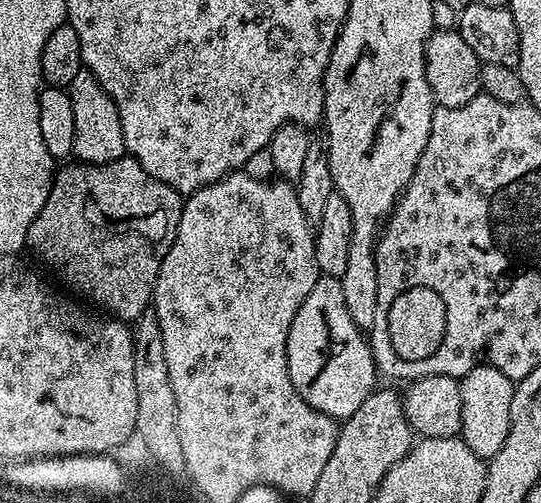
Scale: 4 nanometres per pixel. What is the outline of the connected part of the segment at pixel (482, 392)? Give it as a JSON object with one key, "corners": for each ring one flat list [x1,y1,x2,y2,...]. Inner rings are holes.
{"corners":[[475,367,459,380,462,393,462,421,459,438,482,460,490,460,510,433,510,401,516,388,514,381,493,367]]}

